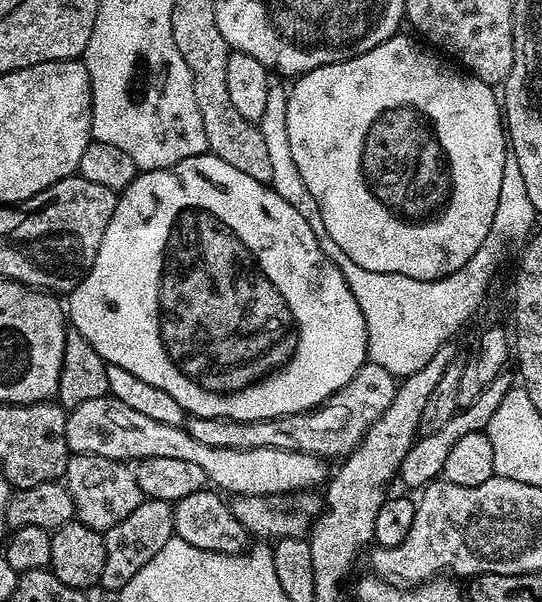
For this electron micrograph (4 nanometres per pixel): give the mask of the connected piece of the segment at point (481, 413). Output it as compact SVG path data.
M507 370L499 372L497 378L493 378L493 382L489 382L489 386L485 386L485 390L481 390L481 394L477 394L475 401L456 412L453 418L449 418L449 422L445 422L445 426L441 426L441 430L428 436L419 436L416 439L409 450L409 454L405 454L399 467L398 479L403 480L405 487L422 490L432 481L440 479L445 466L445 458L449 458L454 444L460 438L465 438L465 434L482 432L486 429L489 418L493 418L497 406L501 406L501 398L505 398L505 394L513 386L513 380L511 380L509 373L510 371Z

